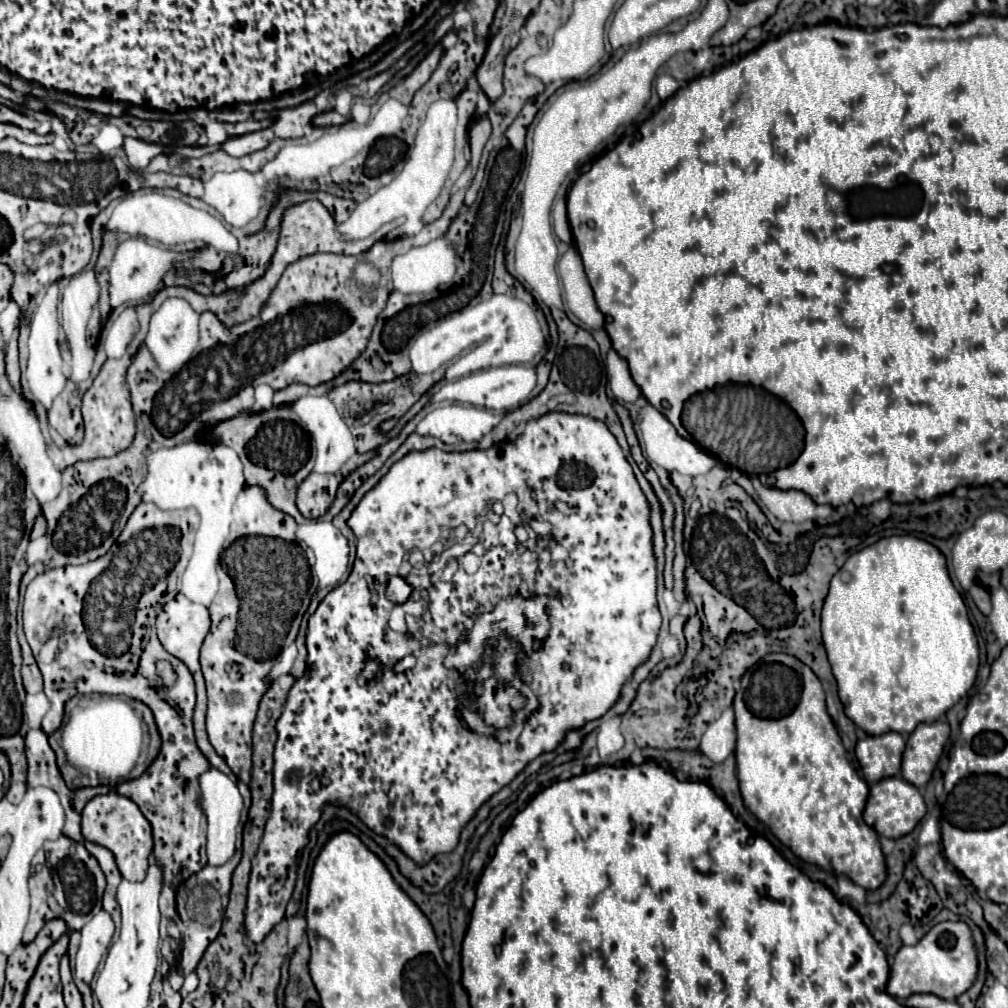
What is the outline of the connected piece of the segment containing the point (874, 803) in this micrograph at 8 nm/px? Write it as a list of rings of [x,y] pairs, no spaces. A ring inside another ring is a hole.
[[[900,776],[884,778],[870,786],[870,796],[864,810],[864,822],[872,826],[880,836],[902,838],[914,830],[914,826],[924,818],[924,814],[926,814],[926,804],[922,794],[918,792],[916,786],[904,782]]]

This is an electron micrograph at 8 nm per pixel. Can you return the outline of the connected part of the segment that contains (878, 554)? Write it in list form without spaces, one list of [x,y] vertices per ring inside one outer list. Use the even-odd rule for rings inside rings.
[[[914,536],[882,538],[876,544],[852,554],[844,562],[844,566],[834,574],[834,578],[830,582],[830,592],[828,592],[828,598],[826,598],[824,608],[822,608],[822,640],[824,640],[826,652],[828,652],[832,674],[834,674],[836,684],[838,684],[838,696],[844,704],[846,716],[870,736],[880,736],[886,732],[910,734],[922,722],[936,722],[942,714],[946,714],[972,688],[972,684],[976,680],[976,672],[978,672],[976,634],[974,634],[974,628],[968,620],[968,610],[964,606],[964,600],[948,576],[946,558],[932,544],[918,540]]]

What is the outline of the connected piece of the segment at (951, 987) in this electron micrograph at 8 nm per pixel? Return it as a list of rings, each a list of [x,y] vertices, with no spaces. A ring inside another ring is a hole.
[[[940,922],[918,944],[902,946],[890,966],[888,994],[906,1000],[916,992],[930,992],[944,1000],[956,1000],[976,980],[978,952],[974,946],[972,930],[966,922]]]

